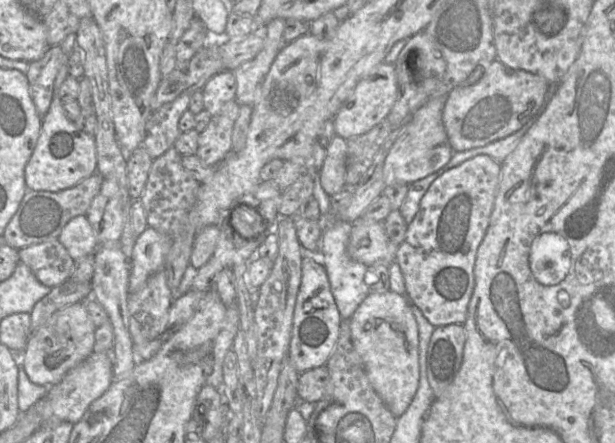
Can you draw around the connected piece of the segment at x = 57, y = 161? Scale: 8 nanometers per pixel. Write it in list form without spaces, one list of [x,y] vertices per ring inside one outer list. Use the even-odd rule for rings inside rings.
[[[69,34],[60,44],[64,52],[54,82],[54,92],[48,112],[42,117],[42,125],[35,149],[25,167],[25,183],[28,190],[59,192],[71,188],[97,172],[97,153],[94,135],[80,131],[73,121],[65,116],[59,90],[70,75],[68,58],[77,46],[76,34]]]

